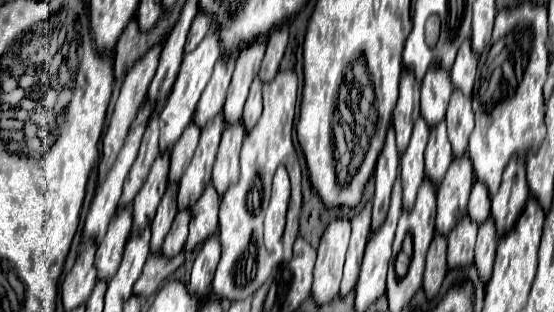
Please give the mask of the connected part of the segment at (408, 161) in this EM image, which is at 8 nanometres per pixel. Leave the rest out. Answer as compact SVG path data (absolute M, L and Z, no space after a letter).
M419 117L413 125L413 135L409 141L407 151L401 157L401 181L403 181L403 209L411 209L411 205L415 203L415 193L421 185L421 181L425 179L423 173L423 151L427 145L427 137L429 137L429 127L423 121L423 117Z

